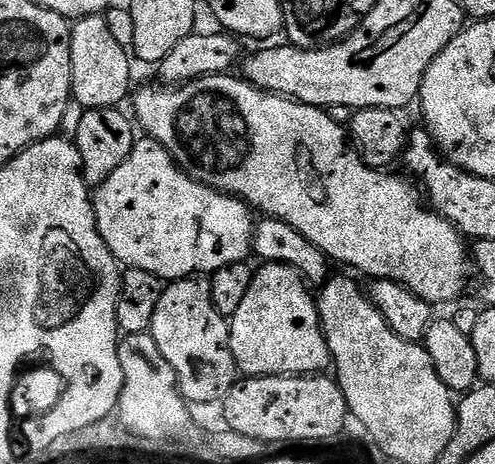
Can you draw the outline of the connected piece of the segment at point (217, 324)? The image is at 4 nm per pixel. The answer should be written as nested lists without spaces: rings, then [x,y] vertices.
[[[205,278],[173,280],[156,305],[149,334],[154,336],[168,365],[172,365],[178,378],[178,392],[187,403],[217,404],[234,388],[236,368],[230,348],[230,325],[227,316],[220,314],[210,300],[210,285]]]

